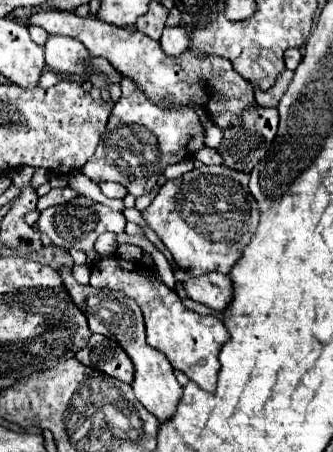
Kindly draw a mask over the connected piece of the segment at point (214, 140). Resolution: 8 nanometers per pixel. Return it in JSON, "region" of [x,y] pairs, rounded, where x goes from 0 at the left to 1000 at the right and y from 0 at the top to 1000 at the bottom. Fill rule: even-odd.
{"region":[[[649,277],[616,288],[616,316],[631,327],[655,325],[670,312],[670,294]]]}

